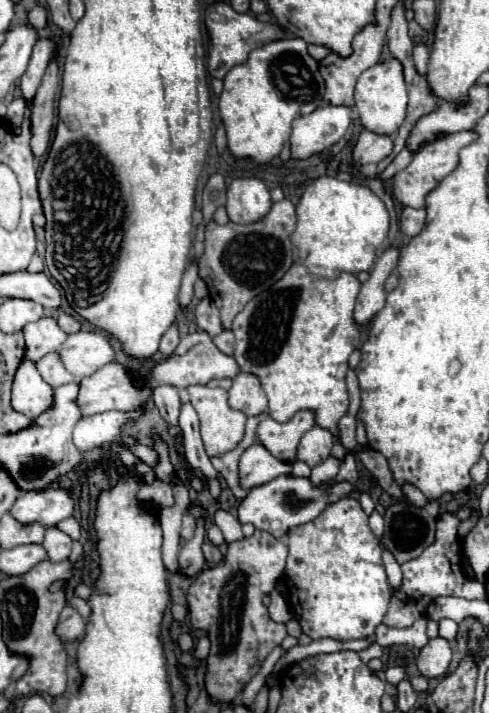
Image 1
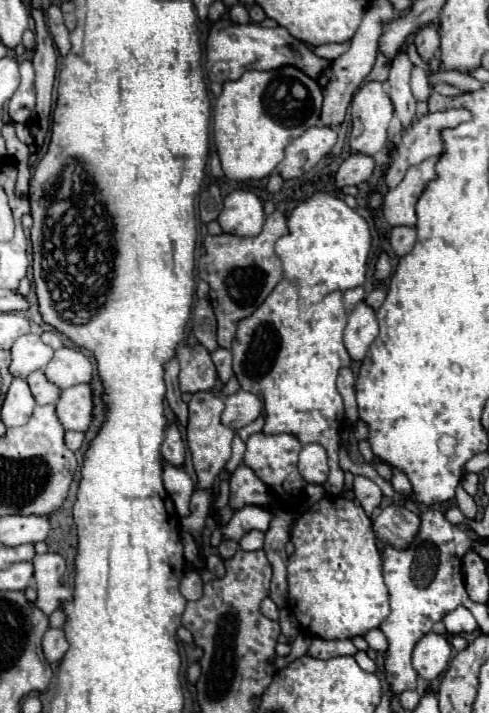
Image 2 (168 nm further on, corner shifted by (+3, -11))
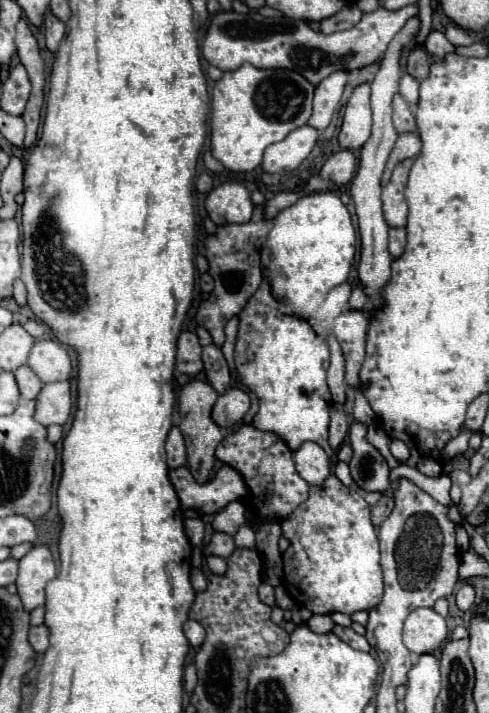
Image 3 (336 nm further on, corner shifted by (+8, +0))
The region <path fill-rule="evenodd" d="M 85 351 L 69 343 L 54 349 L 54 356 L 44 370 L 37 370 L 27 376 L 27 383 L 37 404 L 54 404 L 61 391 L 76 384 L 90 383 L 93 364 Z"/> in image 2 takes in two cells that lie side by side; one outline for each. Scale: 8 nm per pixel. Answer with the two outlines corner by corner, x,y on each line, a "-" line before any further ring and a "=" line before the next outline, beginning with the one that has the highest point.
69,343
54,349
54,356
44,368
45,377
61,390
76,384
90,383
93,376
93,364
85,351
=
37,370
29,374
26,380
29,383
33,397
37,400
37,404
56,405
62,390
45,377
44,370

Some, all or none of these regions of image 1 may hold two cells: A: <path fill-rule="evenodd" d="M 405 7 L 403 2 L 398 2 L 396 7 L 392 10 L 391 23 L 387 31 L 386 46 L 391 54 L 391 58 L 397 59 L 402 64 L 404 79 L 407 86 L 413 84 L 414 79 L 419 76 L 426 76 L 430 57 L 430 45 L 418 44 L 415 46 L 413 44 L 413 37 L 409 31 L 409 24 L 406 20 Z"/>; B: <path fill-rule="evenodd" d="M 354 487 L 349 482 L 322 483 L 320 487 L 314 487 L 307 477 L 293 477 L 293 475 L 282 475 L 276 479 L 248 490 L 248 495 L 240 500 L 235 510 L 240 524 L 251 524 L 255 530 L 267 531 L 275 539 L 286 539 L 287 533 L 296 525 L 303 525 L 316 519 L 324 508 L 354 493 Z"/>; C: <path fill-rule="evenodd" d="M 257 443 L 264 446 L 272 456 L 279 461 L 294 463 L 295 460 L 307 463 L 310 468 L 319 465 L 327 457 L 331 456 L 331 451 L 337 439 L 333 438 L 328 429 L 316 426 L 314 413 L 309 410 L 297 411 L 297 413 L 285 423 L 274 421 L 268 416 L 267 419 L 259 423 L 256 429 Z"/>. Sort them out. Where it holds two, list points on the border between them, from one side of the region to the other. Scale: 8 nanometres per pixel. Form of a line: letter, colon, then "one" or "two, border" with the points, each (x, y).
A: two, border (414, 45), (412, 47), (412, 61), (418, 74)
B: one
C: two, border (315, 426), (312, 426), (299, 439), (296, 447), (297, 459)

